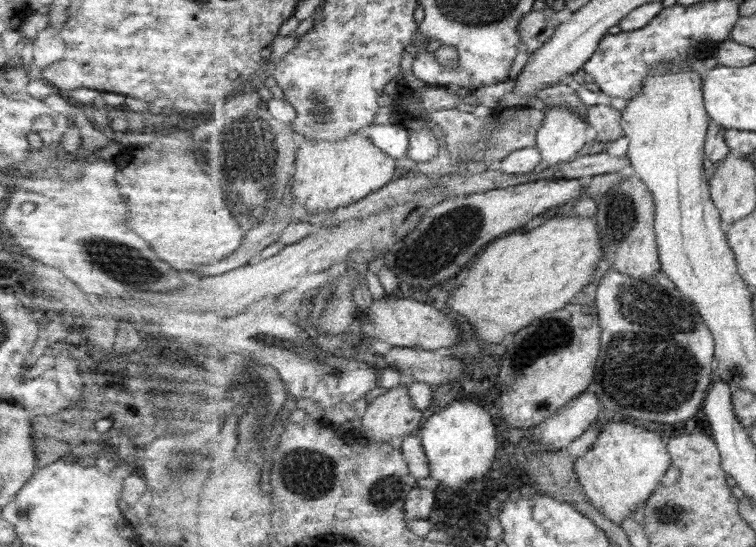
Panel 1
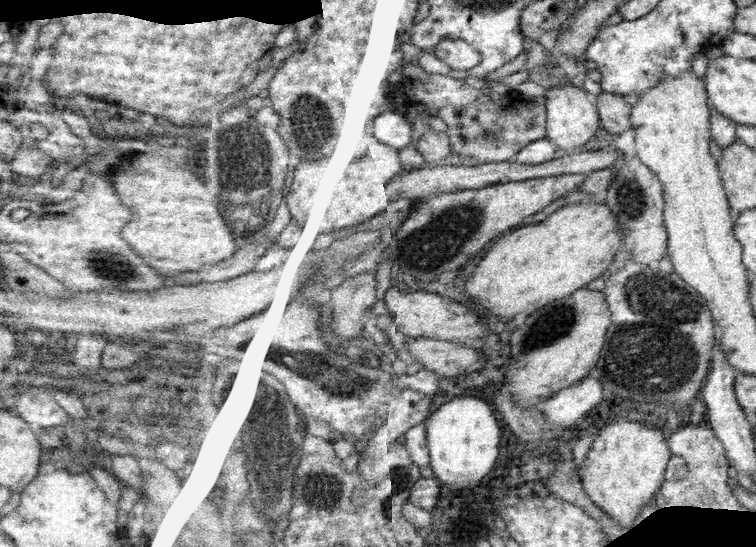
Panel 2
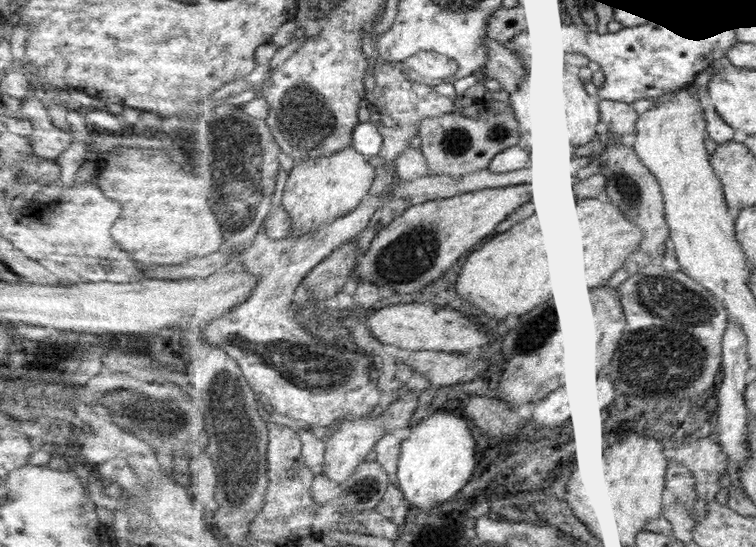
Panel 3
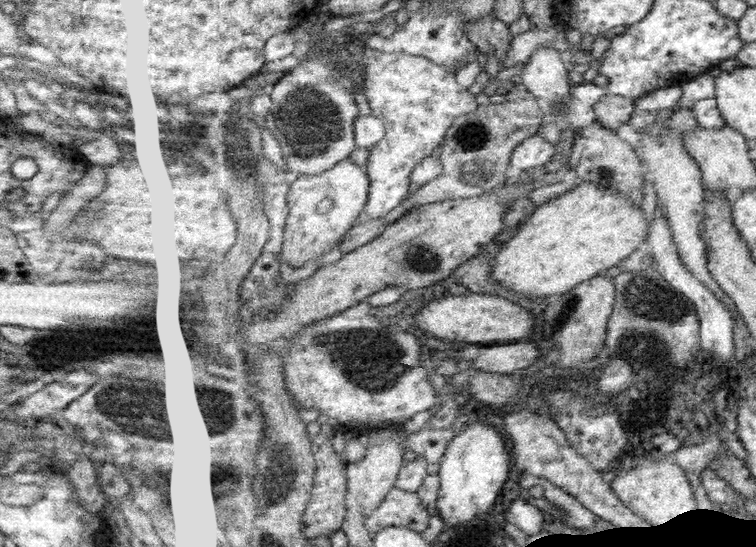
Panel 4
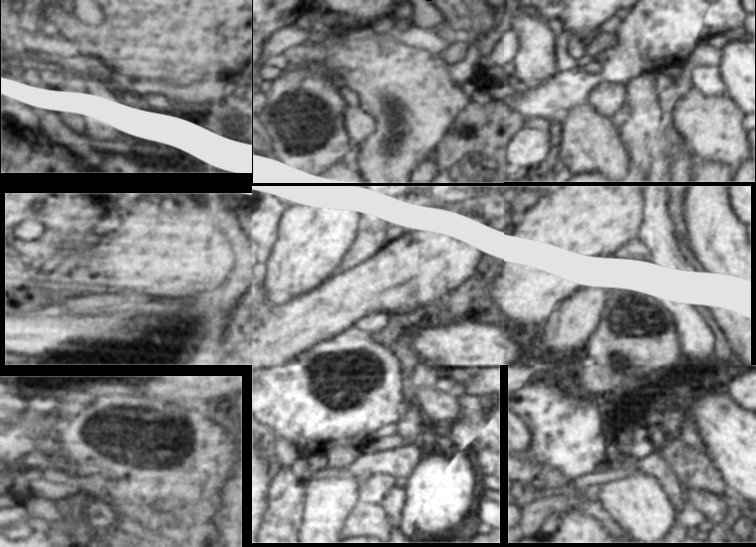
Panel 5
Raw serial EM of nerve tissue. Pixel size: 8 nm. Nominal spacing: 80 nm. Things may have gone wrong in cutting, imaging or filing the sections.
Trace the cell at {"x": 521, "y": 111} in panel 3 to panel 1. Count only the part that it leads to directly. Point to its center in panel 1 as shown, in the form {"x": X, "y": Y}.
{"x": 566, "y": 133}

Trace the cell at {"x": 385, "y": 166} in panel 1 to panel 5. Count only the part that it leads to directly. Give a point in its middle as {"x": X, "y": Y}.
{"x": 313, "y": 239}

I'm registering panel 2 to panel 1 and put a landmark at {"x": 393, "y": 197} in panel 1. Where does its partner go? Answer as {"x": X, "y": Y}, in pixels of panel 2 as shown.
{"x": 400, "y": 189}

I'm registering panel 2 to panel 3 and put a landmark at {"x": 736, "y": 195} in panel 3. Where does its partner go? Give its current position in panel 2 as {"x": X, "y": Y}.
{"x": 734, "y": 191}

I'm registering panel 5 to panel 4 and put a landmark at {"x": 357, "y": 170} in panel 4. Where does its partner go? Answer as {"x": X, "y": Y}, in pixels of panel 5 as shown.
{"x": 356, "y": 167}

